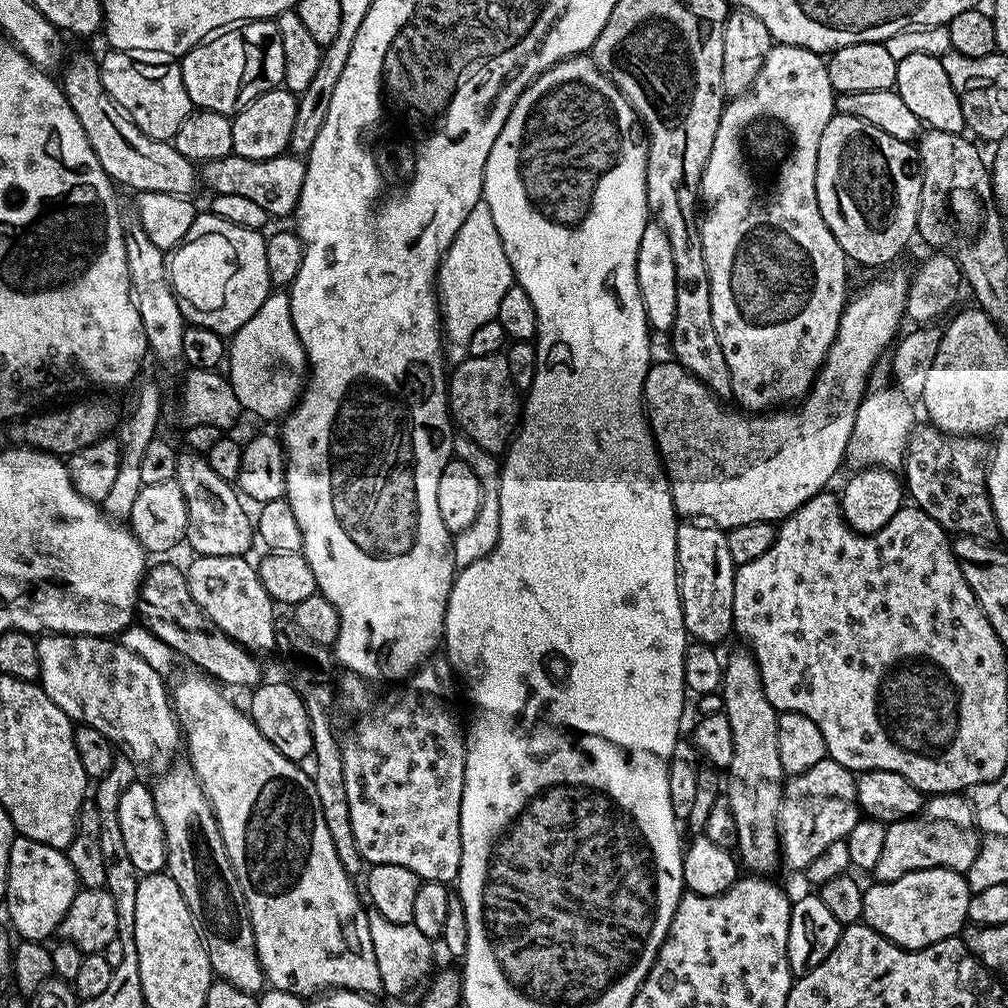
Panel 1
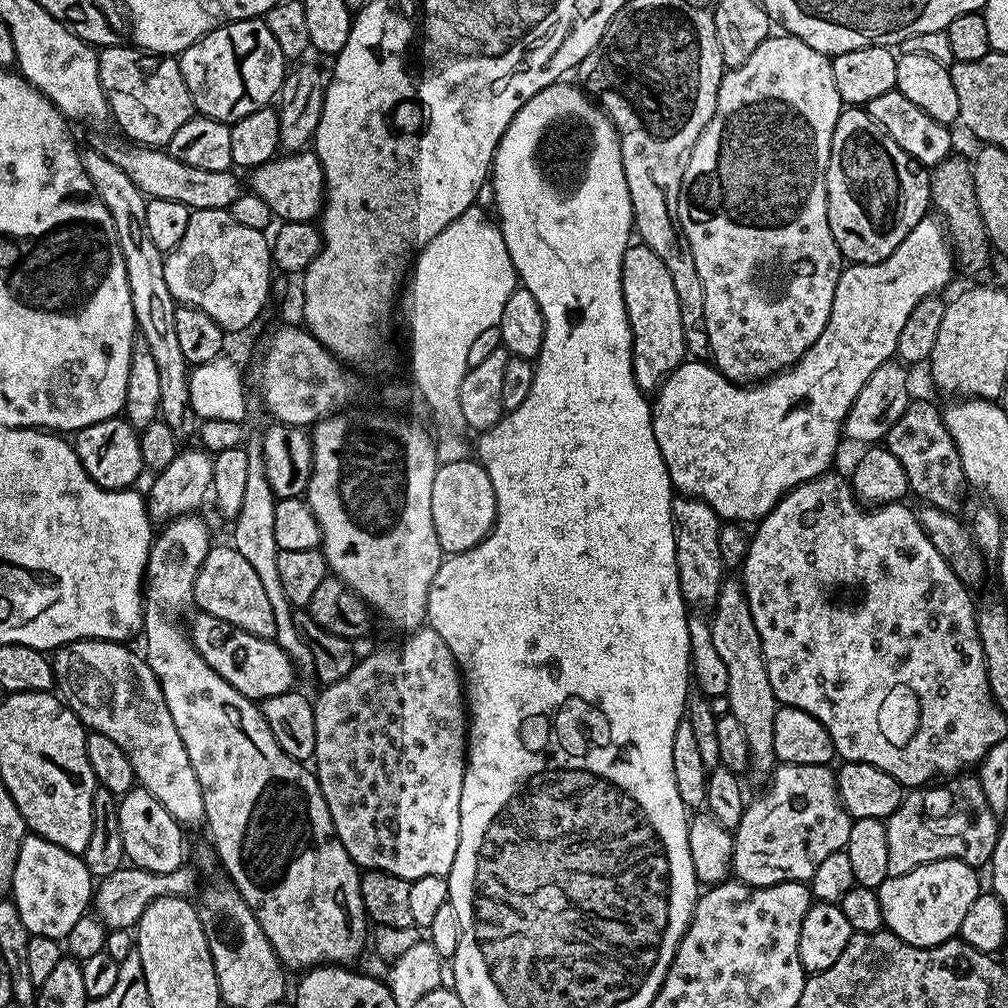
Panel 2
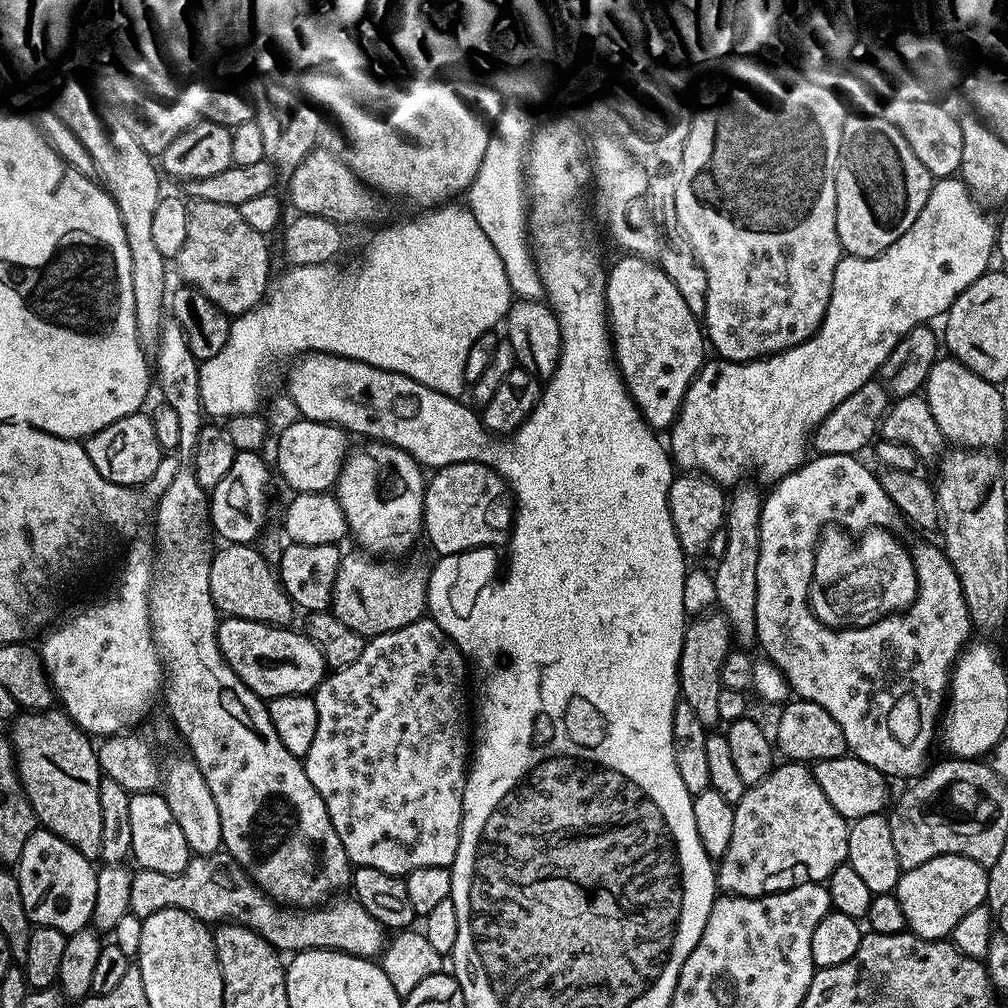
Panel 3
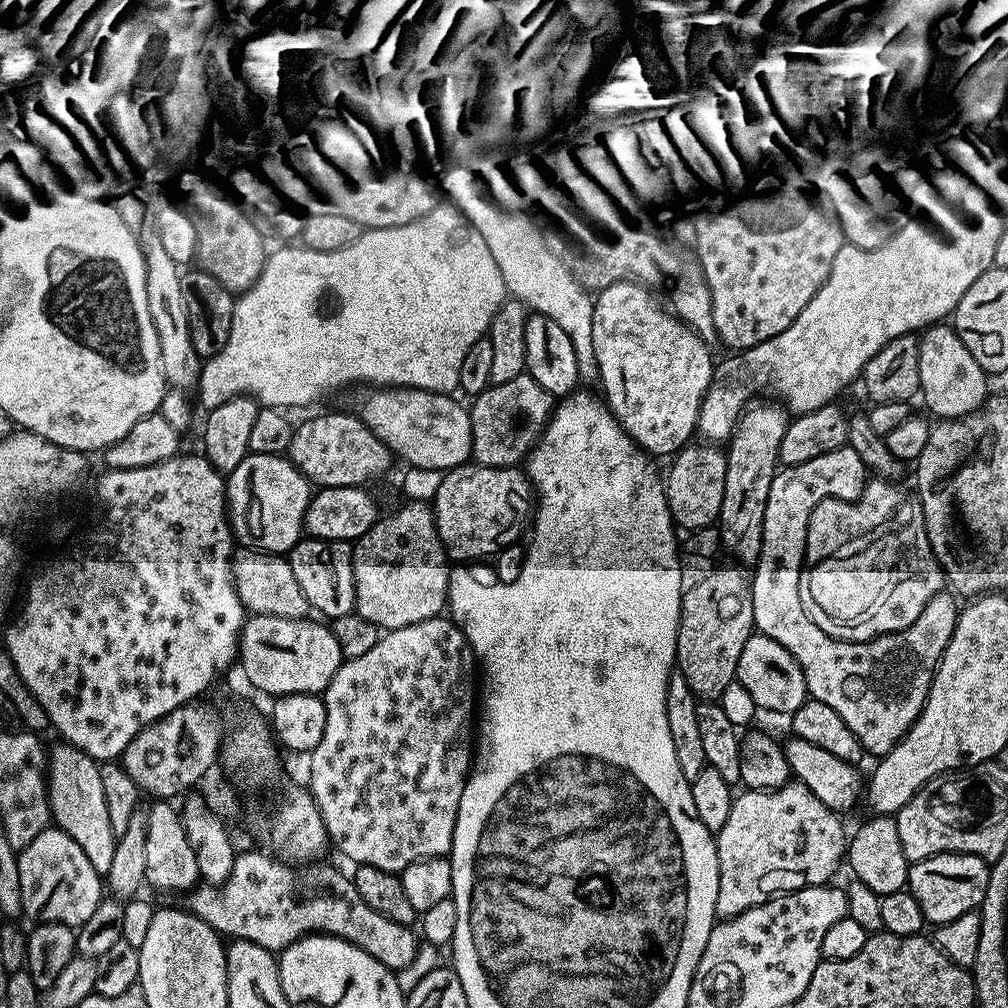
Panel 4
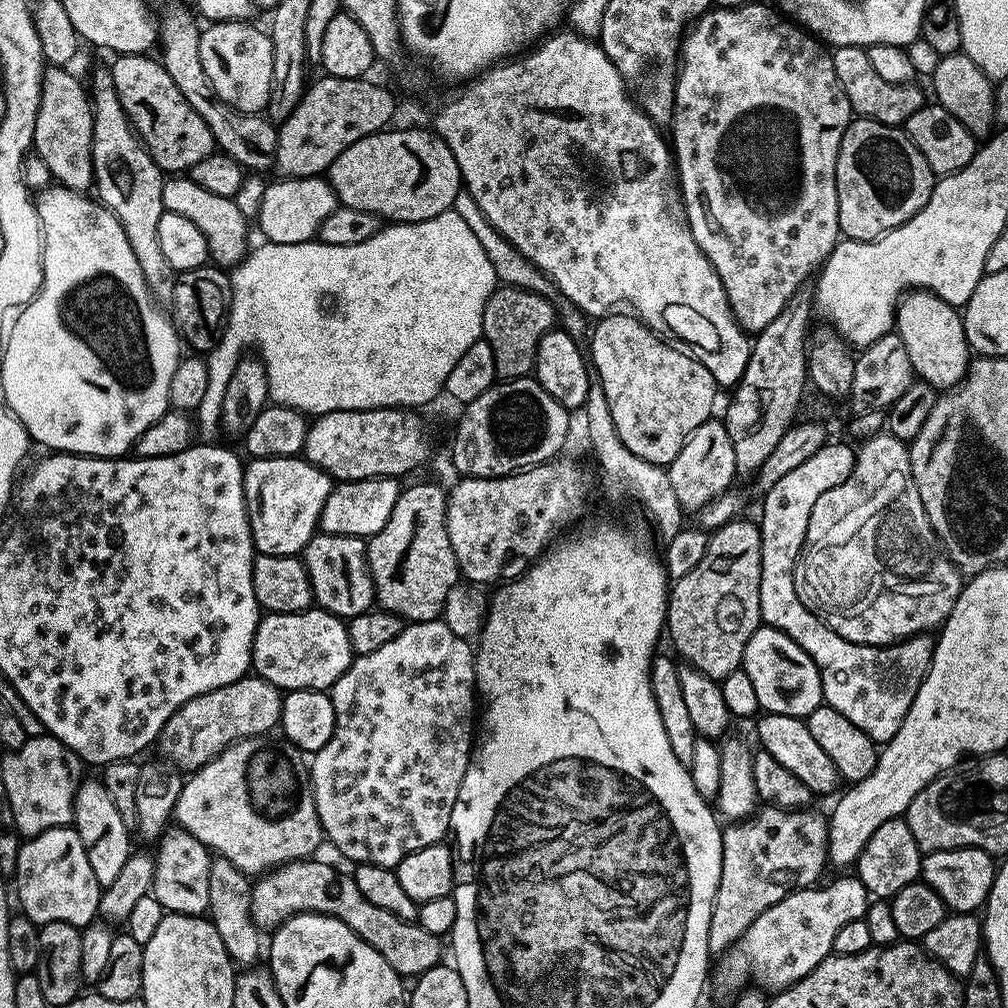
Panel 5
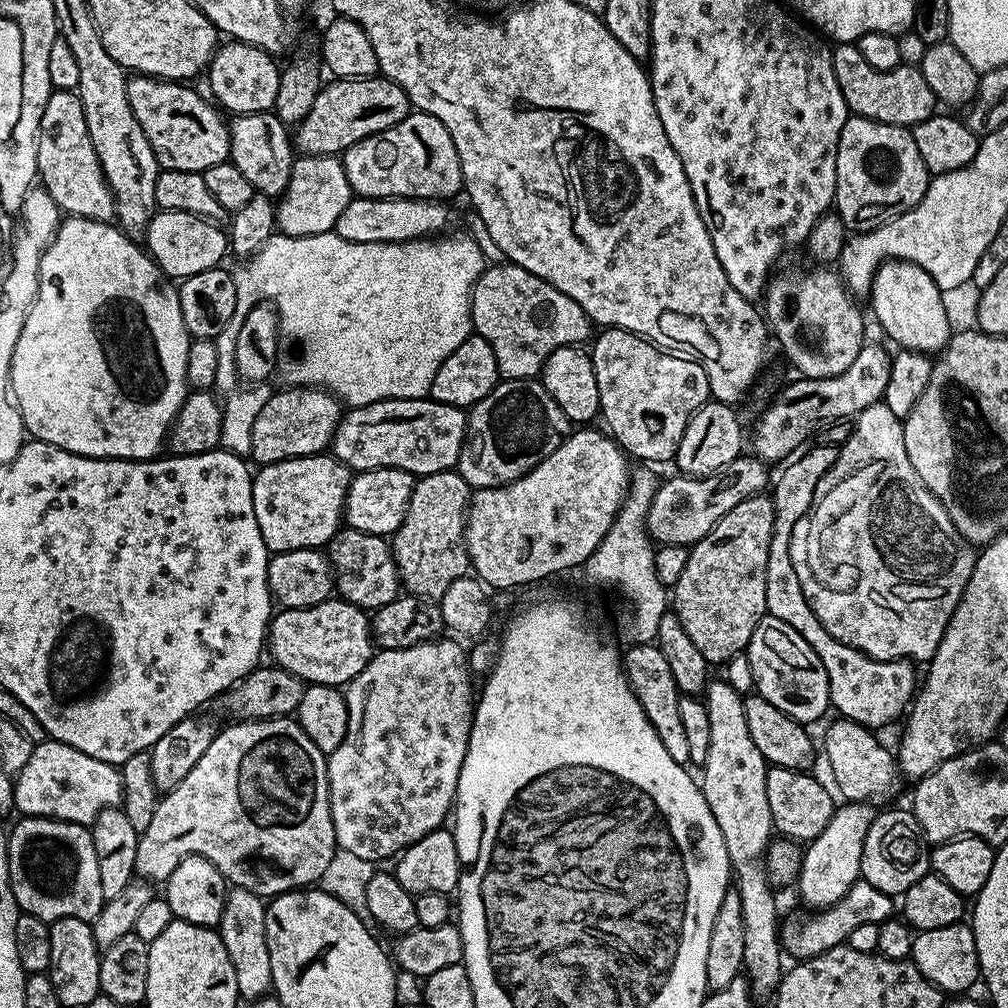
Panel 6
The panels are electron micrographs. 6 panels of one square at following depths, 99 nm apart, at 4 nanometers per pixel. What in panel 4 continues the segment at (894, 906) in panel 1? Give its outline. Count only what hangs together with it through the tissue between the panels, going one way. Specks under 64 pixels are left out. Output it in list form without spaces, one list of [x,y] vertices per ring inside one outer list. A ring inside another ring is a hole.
[[[943,852],[941,856],[931,856],[917,860],[909,867],[907,891],[922,906],[922,914],[929,925],[939,926],[962,918],[962,914],[979,909],[986,894],[989,861],[981,856],[971,856],[961,852]]]

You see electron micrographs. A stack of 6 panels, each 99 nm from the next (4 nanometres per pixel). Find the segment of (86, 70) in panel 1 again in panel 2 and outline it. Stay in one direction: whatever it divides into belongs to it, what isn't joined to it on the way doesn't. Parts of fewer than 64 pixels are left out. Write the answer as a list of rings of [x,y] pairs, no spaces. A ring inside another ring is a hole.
[[[123,139],[120,140],[108,140],[102,144],[104,156],[110,158],[114,166],[126,170],[129,184],[138,186],[138,190],[145,197],[166,202],[182,202],[189,210],[222,210],[231,209],[232,203],[242,195],[242,180],[235,176],[235,171],[198,170],[198,166],[186,166],[186,162],[178,162],[178,158],[168,155],[167,151],[133,146]]]

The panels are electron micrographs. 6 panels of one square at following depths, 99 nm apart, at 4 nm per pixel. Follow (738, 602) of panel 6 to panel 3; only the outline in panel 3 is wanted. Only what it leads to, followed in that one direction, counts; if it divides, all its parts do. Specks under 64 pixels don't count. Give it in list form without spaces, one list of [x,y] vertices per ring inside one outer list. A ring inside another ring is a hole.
[[[720,614],[712,615],[697,616],[685,627],[680,655],[680,696],[683,703],[693,707],[698,720],[709,730],[721,723],[718,716],[718,694],[722,687],[722,662],[726,662],[734,644],[732,631],[724,617]]]

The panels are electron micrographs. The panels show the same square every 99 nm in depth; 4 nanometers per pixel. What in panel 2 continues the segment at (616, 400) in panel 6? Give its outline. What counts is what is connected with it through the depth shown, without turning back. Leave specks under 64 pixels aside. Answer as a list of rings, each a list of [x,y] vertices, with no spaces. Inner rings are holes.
[[[629,243],[622,258],[622,294],[632,331],[632,365],[640,391],[655,393],[668,375],[686,359],[682,314],[678,310],[678,290],[670,279],[666,262],[645,244]]]

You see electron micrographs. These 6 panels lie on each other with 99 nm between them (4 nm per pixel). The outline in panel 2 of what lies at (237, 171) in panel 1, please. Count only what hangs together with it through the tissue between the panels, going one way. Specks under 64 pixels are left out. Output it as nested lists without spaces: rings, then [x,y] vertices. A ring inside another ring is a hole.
[[[303,150],[267,160],[247,173],[247,187],[266,206],[270,206],[273,217],[280,222],[312,222],[321,215],[326,199],[324,168],[315,151]]]

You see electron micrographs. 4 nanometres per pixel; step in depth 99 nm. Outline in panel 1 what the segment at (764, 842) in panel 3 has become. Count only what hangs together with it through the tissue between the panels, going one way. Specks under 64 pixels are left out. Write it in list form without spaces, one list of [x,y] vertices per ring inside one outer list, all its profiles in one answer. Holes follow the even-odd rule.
[[[825,758],[814,762],[810,770],[789,775],[783,785],[779,813],[779,859],[783,867],[803,873],[826,846],[847,840],[861,818],[856,776],[846,766]]]

